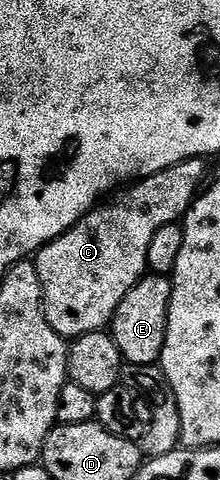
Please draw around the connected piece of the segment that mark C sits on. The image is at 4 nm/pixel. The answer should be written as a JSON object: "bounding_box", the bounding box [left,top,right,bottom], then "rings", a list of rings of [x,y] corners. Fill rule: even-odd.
{"bounding_box":[33,158,204,340],"rings":[[[190,158],[173,168],[165,168],[153,176],[138,179],[90,210],[76,226],[66,230],[34,255],[33,261],[43,285],[43,311],[53,332],[62,338],[74,340],[82,334],[103,330],[110,323],[121,300],[129,296],[129,288],[137,285],[143,275],[148,273],[147,257],[153,235],[165,228],[165,224],[179,222],[191,209],[204,185],[203,166],[204,159]]]}

